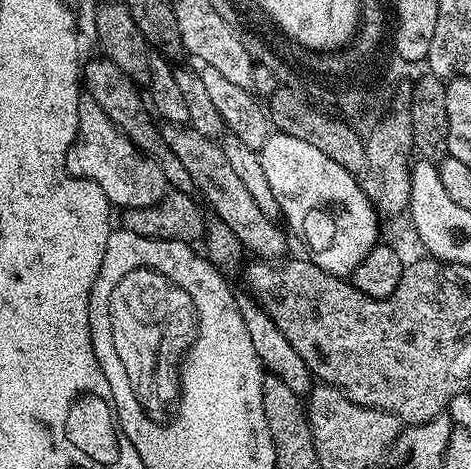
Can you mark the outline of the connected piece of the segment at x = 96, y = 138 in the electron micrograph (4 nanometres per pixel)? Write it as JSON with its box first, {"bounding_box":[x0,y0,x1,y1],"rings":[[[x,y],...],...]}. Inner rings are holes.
{"bounding_box":[64,96,169,210],"rings":[[[84,96],[78,104],[76,140],[68,149],[64,167],[75,178],[85,178],[98,184],[113,207],[124,210],[146,208],[163,200],[169,184],[164,176],[163,165],[147,158],[136,146],[139,145],[111,122],[110,116],[93,98]]]}

